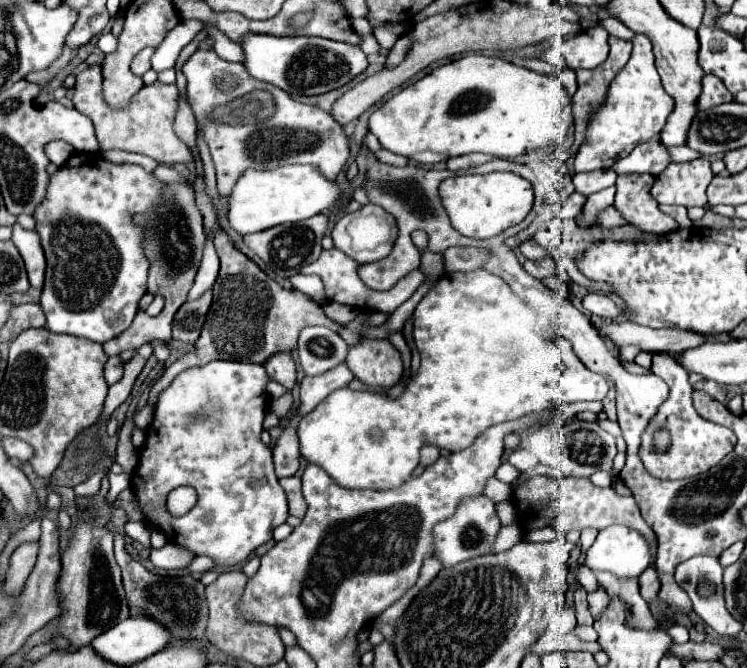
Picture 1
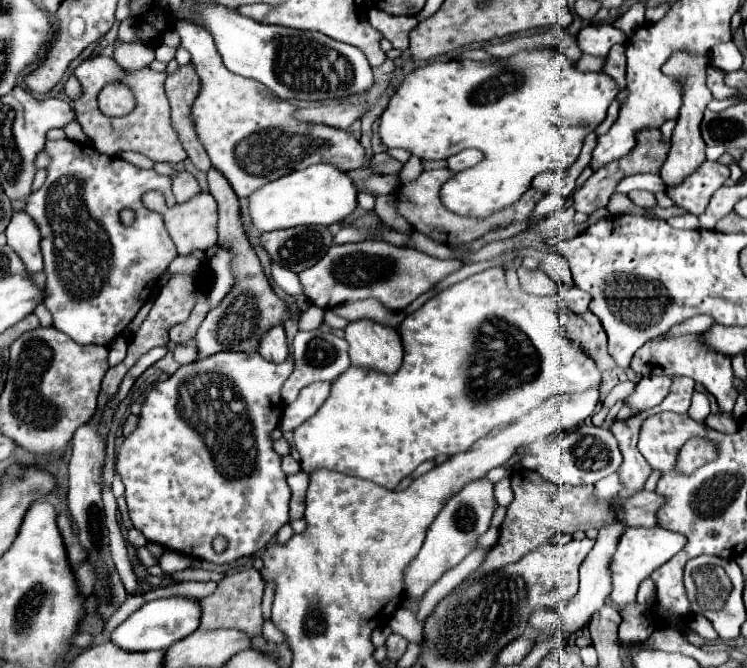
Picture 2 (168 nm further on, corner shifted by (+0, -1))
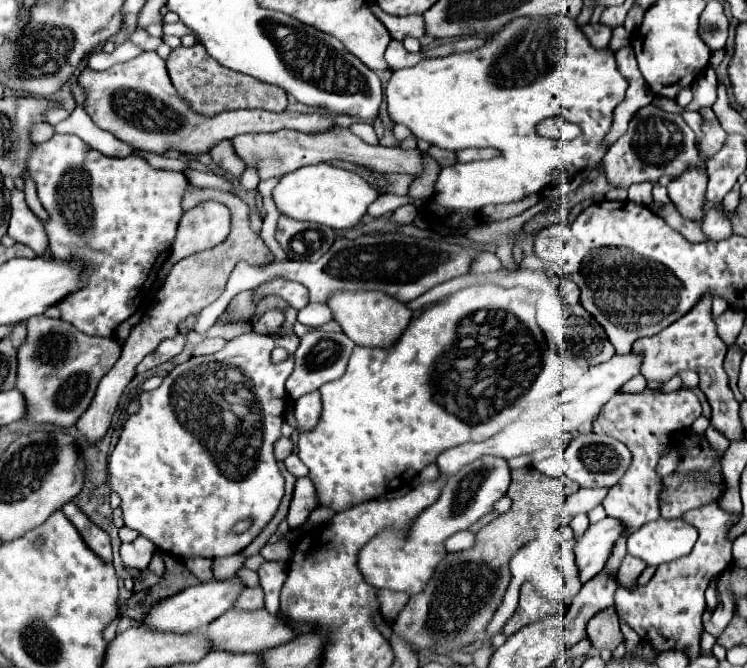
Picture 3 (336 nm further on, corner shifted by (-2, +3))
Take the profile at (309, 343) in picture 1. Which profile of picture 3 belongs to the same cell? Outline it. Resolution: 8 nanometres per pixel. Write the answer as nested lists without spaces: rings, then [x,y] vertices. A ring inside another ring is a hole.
[[[316,329],[312,333],[304,335],[300,339],[298,351],[294,353],[294,361],[296,361],[294,371],[286,381],[288,395],[296,401],[298,397],[318,391],[324,383],[330,383],[330,381],[338,379],[340,375],[344,375],[348,359],[352,355],[352,349],[354,349],[354,341],[348,339],[344,333],[326,333],[322,329]]]

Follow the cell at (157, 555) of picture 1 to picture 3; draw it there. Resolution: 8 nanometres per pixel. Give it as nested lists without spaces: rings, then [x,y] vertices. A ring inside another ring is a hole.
[[[142,535],[132,543],[122,543],[120,545],[120,557],[122,557],[124,565],[132,567],[132,569],[138,569],[138,571],[144,571],[148,567],[154,551],[156,551],[156,547]]]

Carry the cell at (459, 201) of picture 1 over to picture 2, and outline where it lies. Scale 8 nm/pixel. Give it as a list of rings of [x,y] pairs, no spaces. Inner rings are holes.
[[[556,49],[522,51],[508,59],[496,61],[460,59],[430,63],[414,69],[404,77],[400,89],[392,95],[386,111],[380,117],[378,133],[386,147],[402,145],[402,149],[420,159],[448,159],[452,153],[463,149],[480,149],[484,159],[476,167],[460,171],[448,179],[440,189],[440,199],[444,207],[456,215],[486,219],[492,213],[516,205],[518,199],[530,189],[534,175],[548,169],[566,171],[580,155],[586,133],[592,133],[606,117],[606,109],[616,93],[618,87],[610,77],[604,73],[576,71],[574,63]]]

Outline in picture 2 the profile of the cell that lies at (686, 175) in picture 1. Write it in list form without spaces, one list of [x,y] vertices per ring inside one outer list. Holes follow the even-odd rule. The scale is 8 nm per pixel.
[[[704,161],[690,177],[686,177],[686,181],[682,181],[682,185],[666,185],[666,195],[676,201],[674,205],[686,209],[688,213],[702,215],[710,195],[724,185],[728,175],[730,171],[726,165],[718,161]]]

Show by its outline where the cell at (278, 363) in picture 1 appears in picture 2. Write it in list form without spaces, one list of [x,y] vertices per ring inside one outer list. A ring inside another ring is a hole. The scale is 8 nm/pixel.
[[[278,325],[278,327],[272,327],[264,337],[262,337],[262,343],[258,347],[258,353],[262,357],[266,357],[266,361],[286,361],[286,357],[290,355],[288,353],[288,345],[286,345],[286,335],[284,335],[284,327]]]

